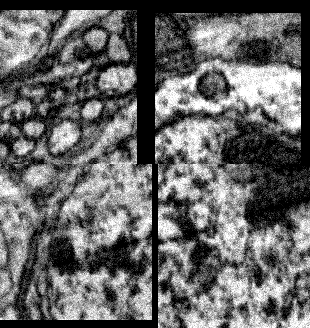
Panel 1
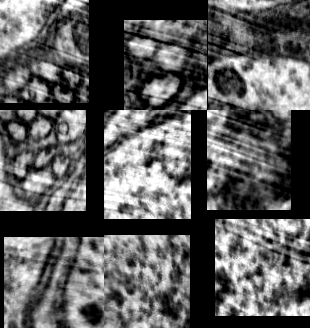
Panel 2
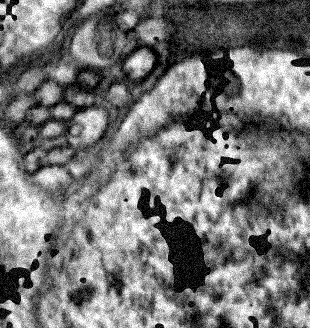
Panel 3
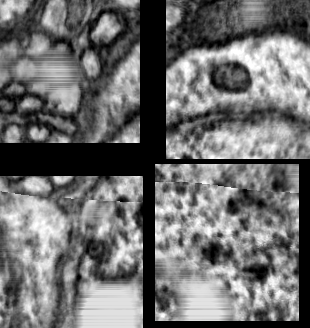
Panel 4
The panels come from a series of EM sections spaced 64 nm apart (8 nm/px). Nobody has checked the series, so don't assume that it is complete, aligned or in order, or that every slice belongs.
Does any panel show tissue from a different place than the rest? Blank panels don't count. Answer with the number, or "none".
none

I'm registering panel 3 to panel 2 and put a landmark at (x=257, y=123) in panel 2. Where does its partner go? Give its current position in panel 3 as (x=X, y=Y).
(x=274, y=129)

